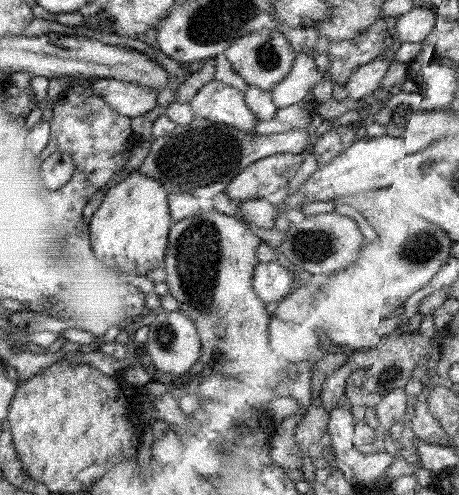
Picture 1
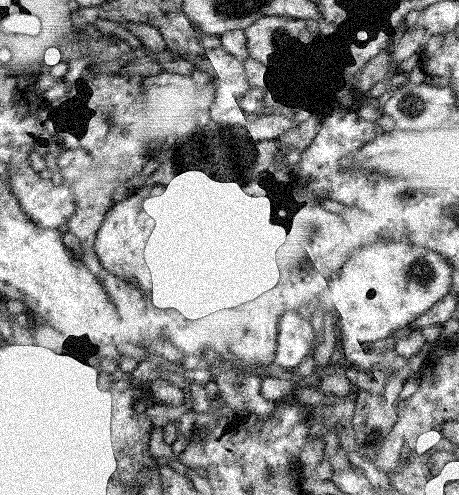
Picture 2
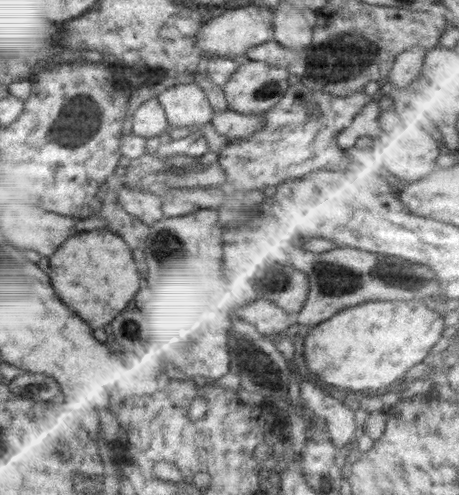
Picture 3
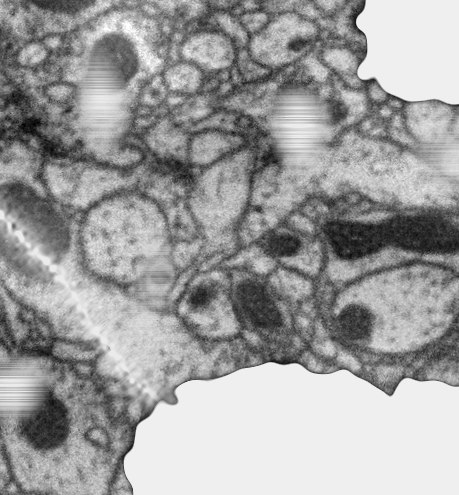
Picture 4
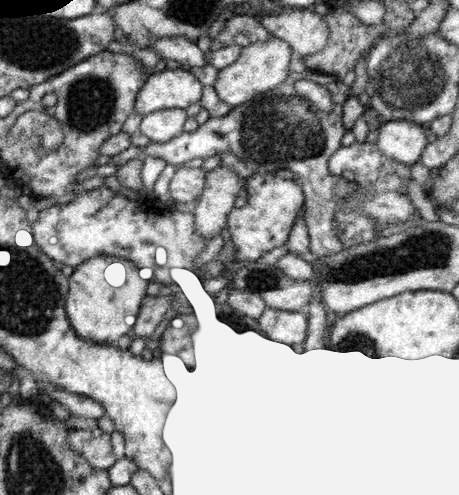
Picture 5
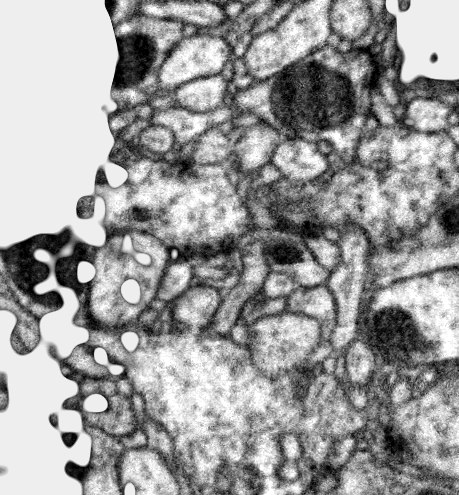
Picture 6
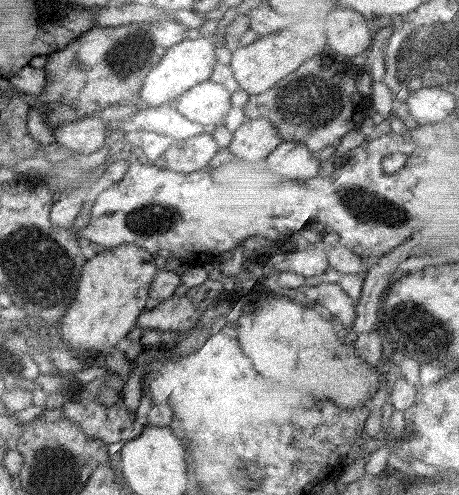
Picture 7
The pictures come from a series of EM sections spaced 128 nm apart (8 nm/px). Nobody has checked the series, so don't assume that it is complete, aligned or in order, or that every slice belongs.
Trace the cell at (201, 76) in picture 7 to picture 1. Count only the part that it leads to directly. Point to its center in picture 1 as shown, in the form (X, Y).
(217, 103)

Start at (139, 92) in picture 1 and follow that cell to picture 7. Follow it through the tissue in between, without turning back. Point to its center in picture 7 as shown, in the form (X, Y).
(208, 104)

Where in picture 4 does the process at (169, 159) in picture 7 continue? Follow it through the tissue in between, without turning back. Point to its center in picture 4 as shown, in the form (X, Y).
(207, 147)

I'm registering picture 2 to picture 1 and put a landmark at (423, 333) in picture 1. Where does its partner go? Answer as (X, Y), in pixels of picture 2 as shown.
(405, 361)

